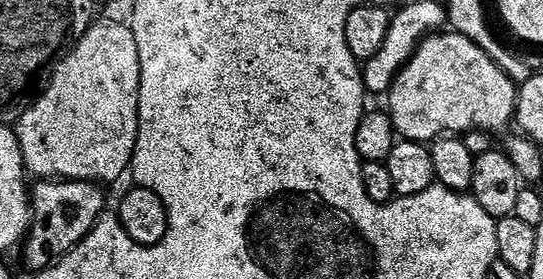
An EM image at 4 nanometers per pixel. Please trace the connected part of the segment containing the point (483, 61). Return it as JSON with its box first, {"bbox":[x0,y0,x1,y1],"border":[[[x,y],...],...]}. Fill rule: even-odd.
{"bbox":[387,33,518,144],"border":[[[436,33],[426,35],[421,44],[418,45],[417,51],[410,58],[410,61],[402,70],[394,77],[393,86],[387,94],[389,107],[387,106],[387,114],[393,120],[393,127],[397,130],[398,136],[402,140],[412,141],[414,143],[432,144],[434,139],[448,136],[450,133],[465,133],[461,131],[505,131],[514,122],[517,114],[517,92],[518,84],[513,82],[511,77],[507,77],[507,73],[499,65],[495,65],[495,61],[491,61],[491,57],[487,57],[487,53],[483,53],[483,49],[479,49],[479,45],[475,45],[467,37],[456,33]]]}

